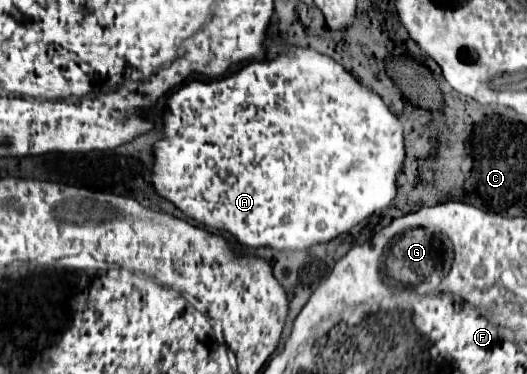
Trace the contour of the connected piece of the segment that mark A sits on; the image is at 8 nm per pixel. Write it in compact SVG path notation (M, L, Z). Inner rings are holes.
M293 46L287 52L277 54L275 58L263 58L259 62L249 62L241 70L233 72L231 76L223 76L221 80L211 80L211 82L189 80L187 84L179 86L179 90L175 90L165 102L163 138L153 144L151 154L153 154L151 186L155 194L169 200L189 220L195 220L197 224L211 228L211 230L225 228L225 232L229 232L233 240L237 238L235 242L245 248L269 246L275 252L303 252L317 244L327 244L347 234L353 226L357 226L359 222L363 222L377 210L387 208L393 202L393 198L397 196L397 180L405 166L403 164L405 162L405 138L403 138L401 120L389 110L389 106L383 102L383 98L375 90L371 90L369 86L363 86L353 74L349 74L333 58L319 54L313 48ZM371 176L373 178L383 176L385 186L369 186Z

